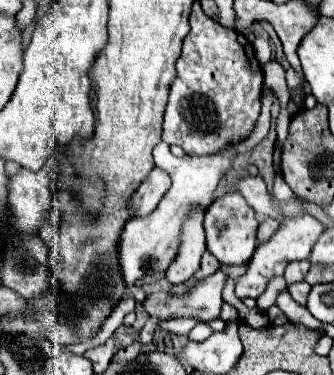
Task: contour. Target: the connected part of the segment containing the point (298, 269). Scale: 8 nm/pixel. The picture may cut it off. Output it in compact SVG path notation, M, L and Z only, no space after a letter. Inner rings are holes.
M300 260L300 262L290 262L288 264L288 270L284 272L284 278L288 284L294 284L294 282L302 282L304 276L308 274L308 260Z

